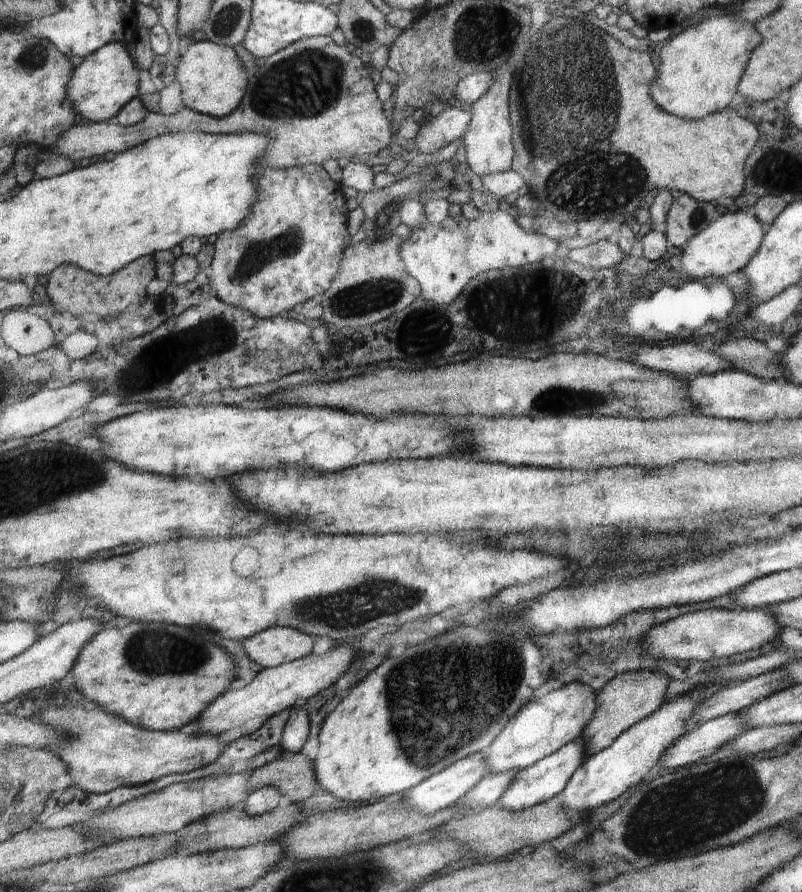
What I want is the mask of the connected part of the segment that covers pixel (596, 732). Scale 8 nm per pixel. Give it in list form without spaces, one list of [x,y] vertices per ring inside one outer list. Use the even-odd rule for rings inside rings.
[[[647,669],[629,671],[611,678],[596,693],[596,715],[580,736],[585,740],[587,754],[593,755],[610,747],[627,728],[658,711],[668,699],[666,694],[668,694],[670,681],[671,678],[666,673]]]

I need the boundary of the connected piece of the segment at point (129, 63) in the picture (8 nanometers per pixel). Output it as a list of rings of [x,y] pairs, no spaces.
[[[121,42],[108,43],[88,55],[80,66],[74,68],[68,88],[68,96],[75,111],[90,123],[110,121],[110,118],[118,115],[136,94],[138,94],[138,68],[134,58]]]

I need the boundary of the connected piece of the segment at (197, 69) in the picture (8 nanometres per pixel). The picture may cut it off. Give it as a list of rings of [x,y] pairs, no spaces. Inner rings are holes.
[[[208,40],[194,41],[180,57],[177,81],[186,108],[218,118],[228,116],[238,108],[249,82],[246,82],[246,70],[234,47],[214,44]]]

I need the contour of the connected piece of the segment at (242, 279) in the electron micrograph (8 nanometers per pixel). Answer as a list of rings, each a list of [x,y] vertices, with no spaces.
[[[318,164],[287,169],[264,167],[256,182],[255,202],[247,218],[234,230],[218,235],[209,277],[214,294],[220,300],[271,319],[286,310],[298,308],[313,296],[324,295],[332,288],[332,282],[340,272],[344,246],[350,238],[346,228],[348,210],[344,194],[340,192],[342,185],[334,184]]]

